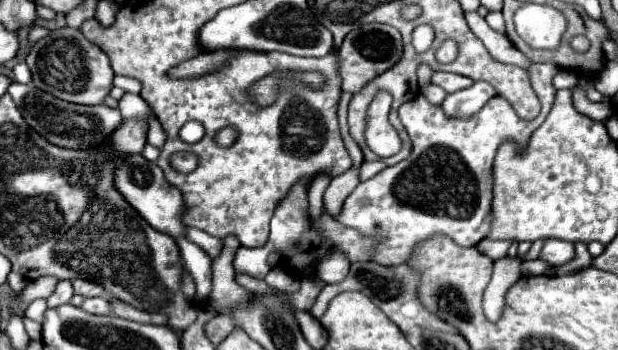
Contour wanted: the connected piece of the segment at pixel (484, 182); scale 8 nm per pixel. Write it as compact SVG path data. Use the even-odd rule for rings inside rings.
M534 64L530 66L528 74L532 80L532 90L540 98L542 112L534 120L522 120L514 116L514 108L510 102L502 96L492 98L476 116L468 120L460 118L448 118L442 108L434 108L422 94L398 108L398 116L412 140L412 152L406 160L398 162L396 166L390 166L376 174L374 178L360 182L358 188L346 198L342 204L342 210L338 214L338 222L350 228L358 228L364 236L372 236L378 240L374 262L396 266L410 260L412 246L418 242L428 240L434 234L444 234L452 238L458 246L476 246L486 234L490 232L492 222L492 166L496 150L502 142L518 142L518 146L524 150L528 146L528 140L532 132L546 120L552 98L556 94L556 88L552 86L552 76L558 72L558 66L554 64Z

